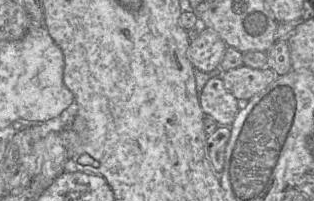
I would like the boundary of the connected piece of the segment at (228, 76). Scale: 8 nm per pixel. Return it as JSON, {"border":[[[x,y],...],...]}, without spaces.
{"border":[[[242,65],[223,73],[224,87],[237,100],[249,100],[263,91],[278,75],[271,68],[253,69]]]}

